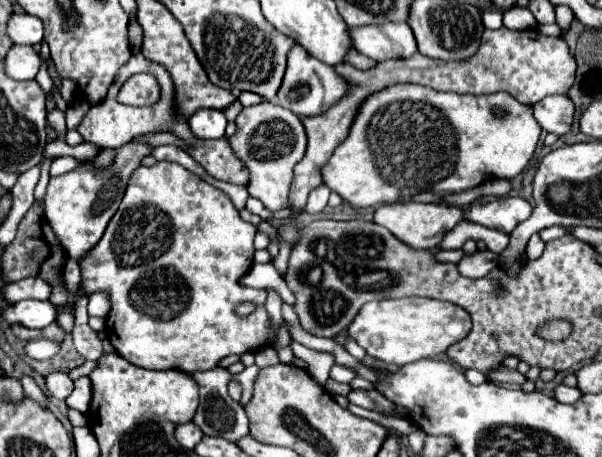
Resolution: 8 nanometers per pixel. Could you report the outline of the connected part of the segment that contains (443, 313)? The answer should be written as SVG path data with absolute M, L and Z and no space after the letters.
M396 299L366 303L354 321L348 325L348 335L370 355L384 363L396 363L398 367L414 363L418 359L436 357L468 335L464 325L464 309L436 299Z

